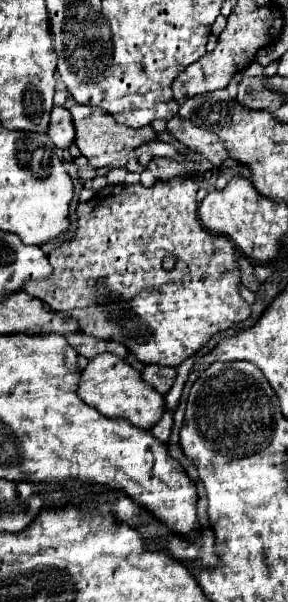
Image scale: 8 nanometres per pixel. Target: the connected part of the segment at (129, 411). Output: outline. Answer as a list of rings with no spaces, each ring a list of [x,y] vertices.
[[[110,352],[98,354],[88,362],[88,366],[80,374],[76,392],[86,404],[94,406],[104,416],[114,420],[128,420],[130,424],[144,430],[150,430],[164,414],[164,396],[158,394],[150,384],[146,384],[140,372],[136,372],[128,362]]]

